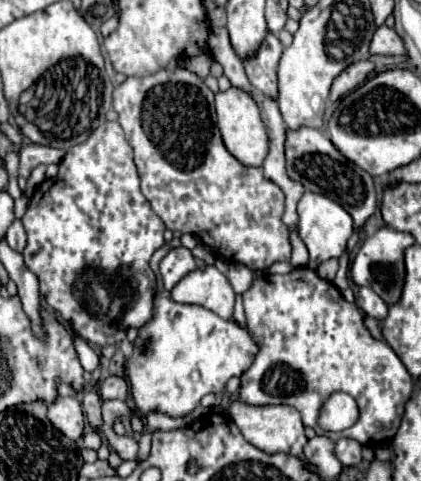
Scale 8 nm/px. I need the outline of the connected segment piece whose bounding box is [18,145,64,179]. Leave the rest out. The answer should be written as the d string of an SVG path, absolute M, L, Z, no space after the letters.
M24 145L20 151L20 165L18 165L18 177L28 179L30 171L44 163L60 163L60 159L64 157L62 149L52 149L52 147L44 147L44 145Z

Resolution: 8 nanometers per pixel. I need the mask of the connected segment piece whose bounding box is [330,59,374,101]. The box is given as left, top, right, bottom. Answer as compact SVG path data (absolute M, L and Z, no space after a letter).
M362 59L358 63L352 63L350 67L346 67L332 83L330 89L330 101L336 101L340 95L352 91L354 87L362 85L368 79L368 73L374 69L374 63L368 59Z

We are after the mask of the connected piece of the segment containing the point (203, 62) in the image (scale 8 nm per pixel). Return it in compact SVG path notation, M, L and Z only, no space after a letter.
M202 53L198 57L192 57L192 59L186 59L186 69L188 71L194 71L200 79L206 79L208 73L210 73L210 65L212 65L212 57L208 53Z

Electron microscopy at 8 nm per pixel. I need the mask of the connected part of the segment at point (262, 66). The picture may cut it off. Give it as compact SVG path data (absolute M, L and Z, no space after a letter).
M268 33L260 51L252 59L244 61L244 69L246 69L246 75L248 75L250 83L270 99L278 97L276 69L278 69L282 49L284 47L278 41L278 37Z

